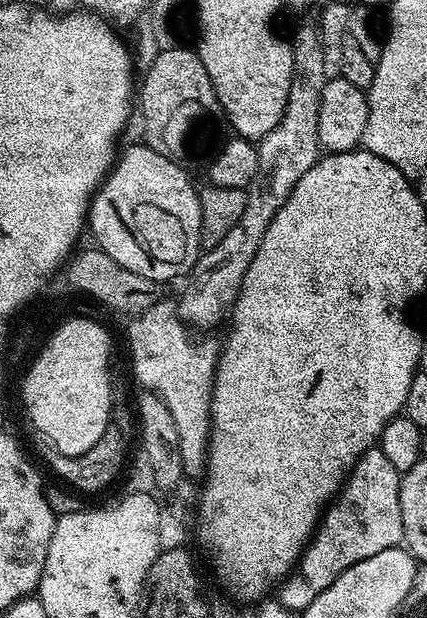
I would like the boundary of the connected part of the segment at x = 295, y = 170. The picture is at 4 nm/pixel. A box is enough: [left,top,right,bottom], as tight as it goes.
[178,26,330,332]

